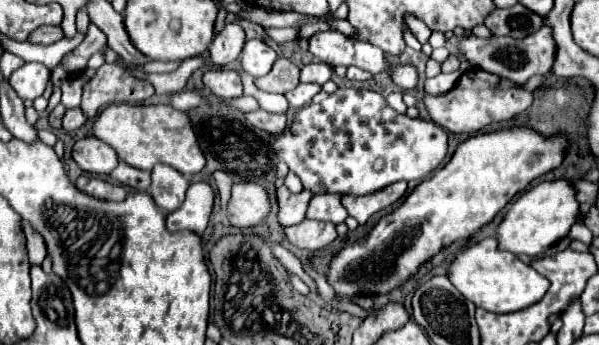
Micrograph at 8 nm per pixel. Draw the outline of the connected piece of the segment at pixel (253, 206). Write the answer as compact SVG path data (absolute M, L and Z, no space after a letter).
M239 182L231 186L231 198L227 204L229 224L235 228L251 228L265 220L269 214L269 194L263 186L253 182Z

